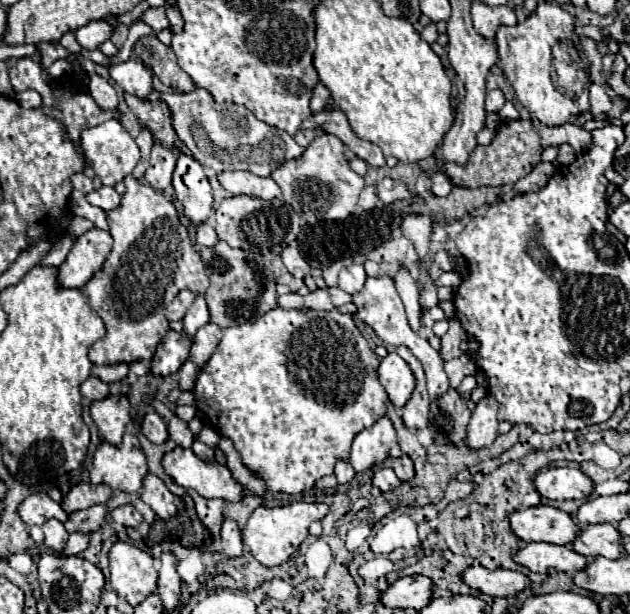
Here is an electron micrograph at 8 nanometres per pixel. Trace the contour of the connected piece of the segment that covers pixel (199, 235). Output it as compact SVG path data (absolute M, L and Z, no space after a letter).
M208 222L200 224L200 226L198 226L198 232L196 232L196 244L198 244L198 246L214 248L216 242L218 242L218 236L216 236L214 228L212 228Z

